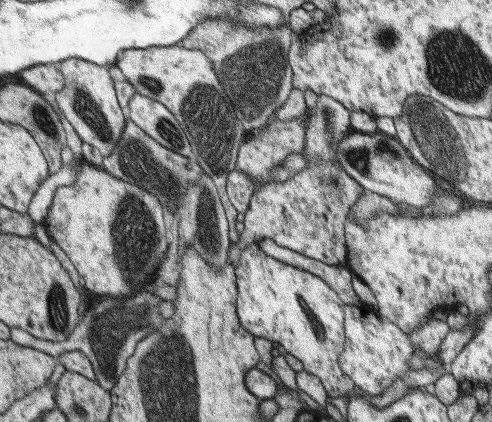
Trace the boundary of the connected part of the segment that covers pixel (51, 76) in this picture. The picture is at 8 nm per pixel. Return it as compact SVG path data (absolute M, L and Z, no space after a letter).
M58 64L38 65L26 69L24 73L19 74L18 79L24 85L28 85L41 94L46 92L59 93L67 85Z

